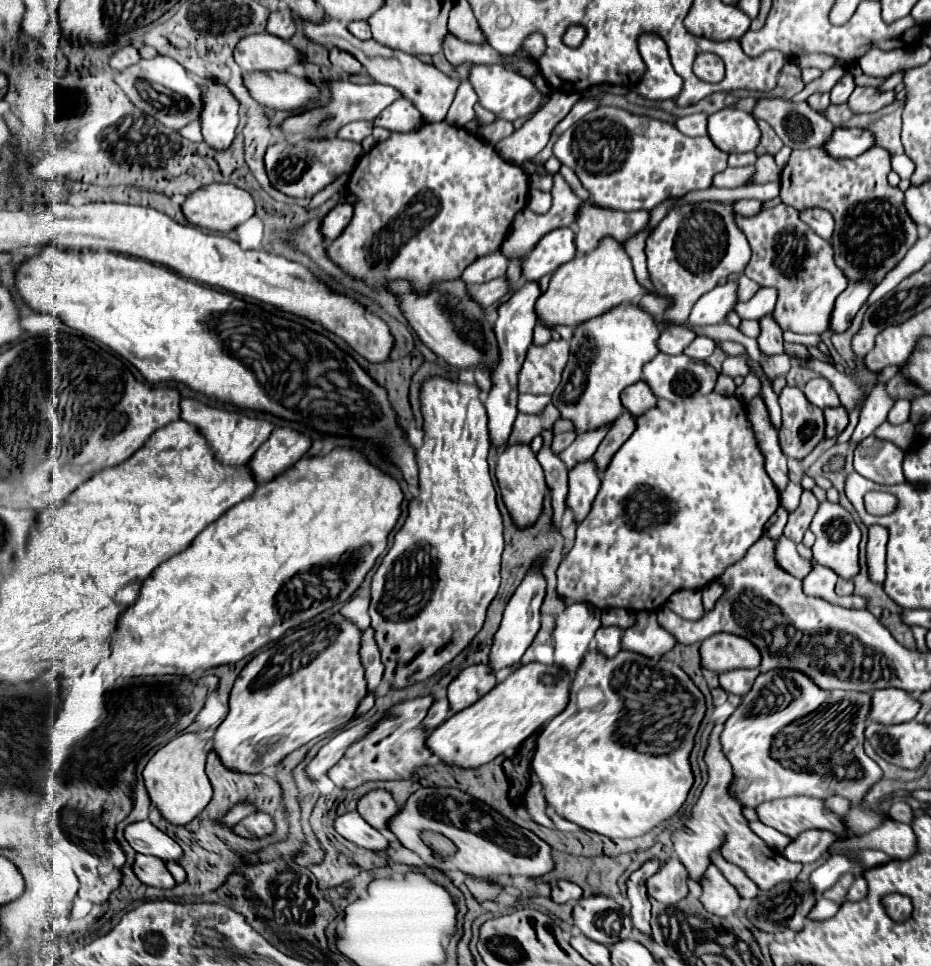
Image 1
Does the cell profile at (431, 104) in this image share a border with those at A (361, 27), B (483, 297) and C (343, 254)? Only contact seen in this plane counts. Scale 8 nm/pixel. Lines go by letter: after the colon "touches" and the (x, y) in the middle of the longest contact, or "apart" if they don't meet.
A: touches (357, 37)
B: apart
C: touches (434, 122)

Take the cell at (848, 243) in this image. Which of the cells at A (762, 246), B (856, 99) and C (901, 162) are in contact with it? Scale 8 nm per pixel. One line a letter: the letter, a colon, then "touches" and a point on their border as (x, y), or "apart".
A: touches (837, 264)
B: apart
C: touches (890, 162)

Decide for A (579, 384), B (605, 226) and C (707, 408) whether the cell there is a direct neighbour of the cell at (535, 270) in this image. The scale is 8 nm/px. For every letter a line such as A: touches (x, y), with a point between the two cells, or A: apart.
A: apart
B: touches (574, 239)
C: apart

